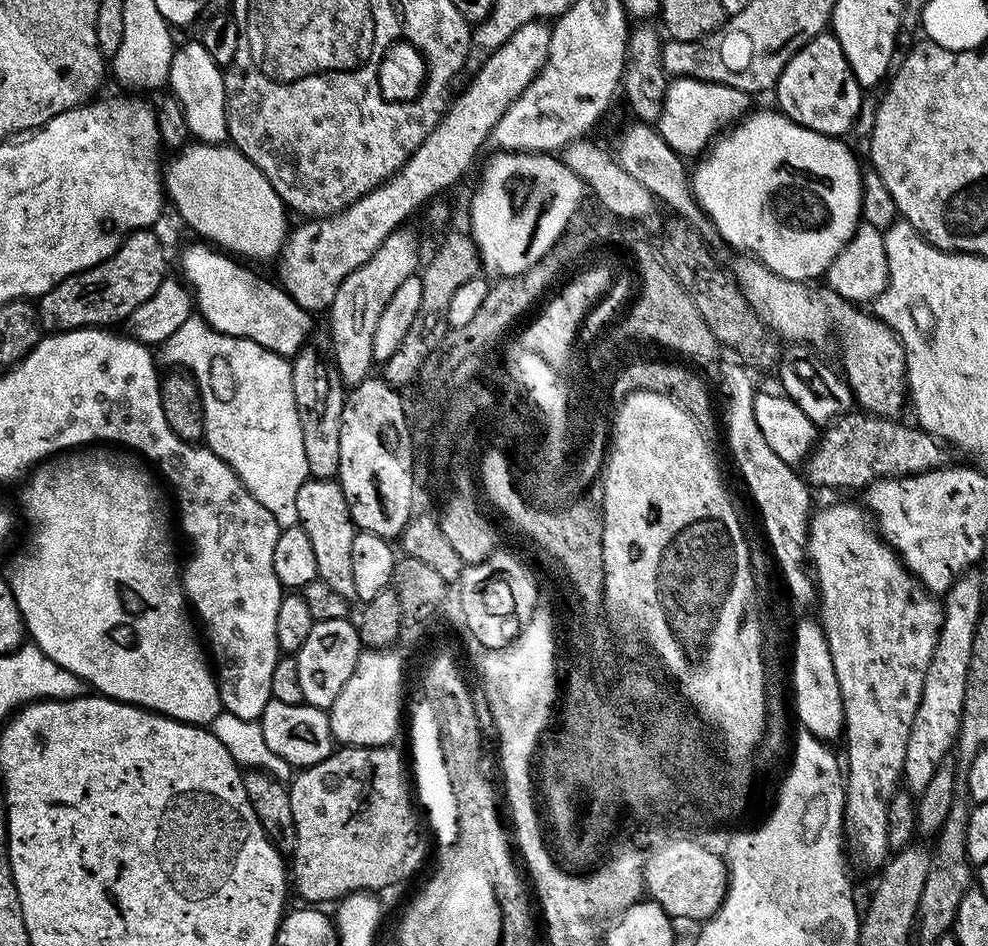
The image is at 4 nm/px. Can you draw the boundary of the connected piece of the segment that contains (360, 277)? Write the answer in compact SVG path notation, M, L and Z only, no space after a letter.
M397 230L389 234L380 249L365 264L358 266L358 270L350 273L342 286L338 286L338 294L334 294L327 331L330 333L336 369L345 385L361 384L373 375L374 329L378 326L378 318L382 318L386 302L394 298L394 290L398 290L406 278L417 275L421 267L420 248L412 241L411 234L404 231Z

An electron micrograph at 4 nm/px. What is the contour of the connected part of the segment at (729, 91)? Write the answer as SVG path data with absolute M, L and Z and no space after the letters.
M689 76L673 79L658 121L659 134L681 158L699 157L717 139L721 129L739 121L749 111L748 100L749 93L734 90L734 86L691 80Z

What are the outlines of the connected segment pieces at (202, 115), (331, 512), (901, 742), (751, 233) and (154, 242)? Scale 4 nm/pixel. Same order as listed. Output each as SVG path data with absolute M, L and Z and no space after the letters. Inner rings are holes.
M193 42L185 48L177 47L173 54L169 71L171 95L175 96L186 114L188 131L199 143L222 144L228 140L228 115L226 114L226 94L224 93L224 73L221 65L206 54L203 44Z
M335 479L305 480L302 490L298 490L298 524L306 530L306 538L314 546L314 559L318 561L318 579L332 587L342 598L349 602L356 600L354 590L354 558L350 555L354 538L358 531L352 523L352 515L344 492Z
M859 503L856 504L817 507L808 523L806 549L807 559L814 569L820 604L818 623L824 630L830 658L834 662L834 674L838 674L838 690L844 703L842 740L848 743L844 786L846 856L860 868L879 870L890 856L886 814L890 798L902 784L906 742L910 742L910 730L914 726L914 714L918 714L926 670L938 646L944 610L941 601L925 590L923 584L901 562L896 551L877 535L870 523L869 513Z
M779 110L772 112L756 112L745 115L731 130L725 131L707 149L706 155L699 161L700 165L690 172L692 181L692 194L696 197L697 204L700 205L701 212L716 227L716 232L732 248L740 248L745 253L751 254L756 259L761 260L766 267L776 276L781 276L787 280L799 280L801 282L815 281L815 276L823 277L828 271L830 262L850 242L850 238L856 232L856 227L862 222L860 215L860 199L864 196L862 187L862 167L856 161L856 156L844 145L845 141L840 138L823 136L809 128L803 128L801 124L795 124L789 116L785 116Z
M141 230L131 232L124 237L123 244L110 258L106 258L101 264L95 264L93 268L87 268L84 272L74 274L62 282L58 282L46 295L38 300L38 323L41 329L53 332L69 332L75 328L102 328L116 326L116 323L127 321L128 315L142 302L146 302L162 286L166 278L164 272L168 268L168 260L164 257L164 244L155 236L155 231Z

